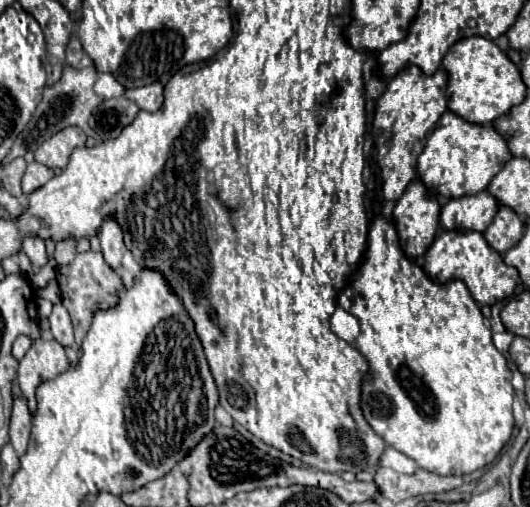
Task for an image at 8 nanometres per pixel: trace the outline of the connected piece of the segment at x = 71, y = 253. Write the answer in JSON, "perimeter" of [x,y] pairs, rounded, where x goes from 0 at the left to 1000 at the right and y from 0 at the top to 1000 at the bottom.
{"perimeter":[[[111,475],[100,495],[100,511],[108,515],[108,531],[119,523],[130,523],[142,511],[142,503],[145,503],[142,475]]]}

